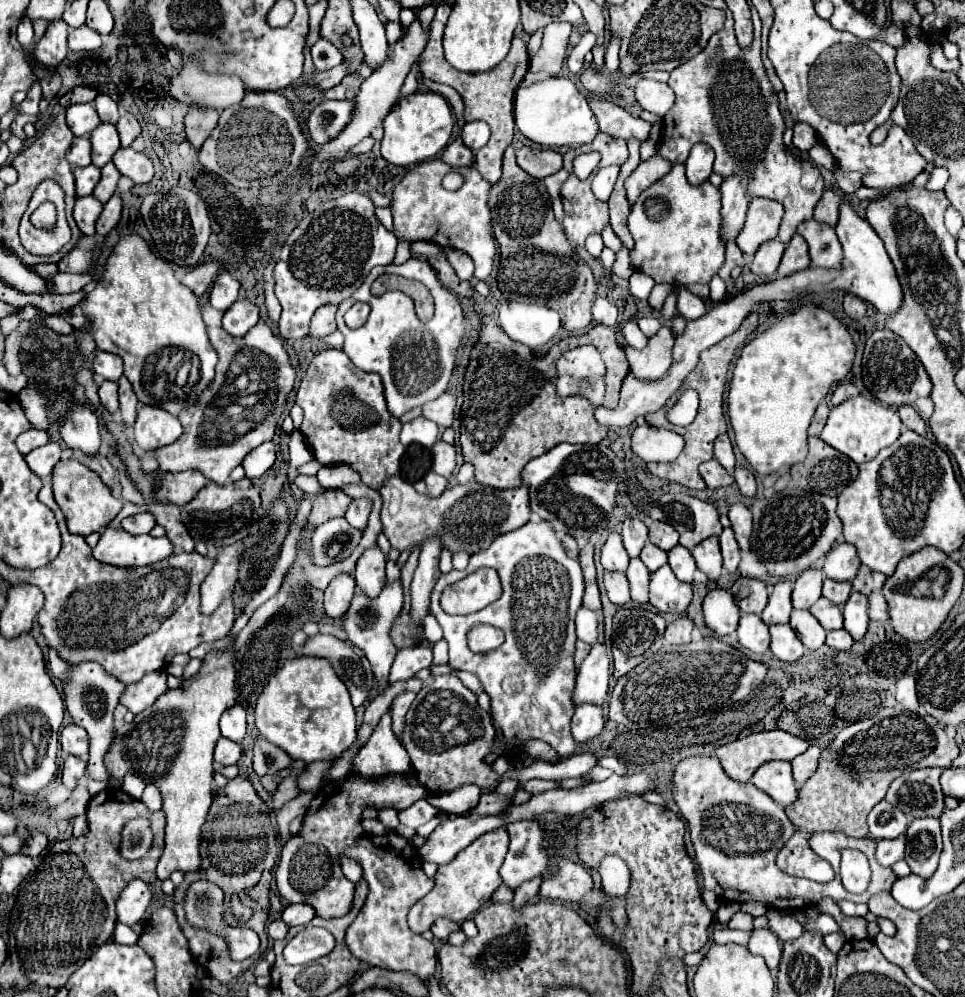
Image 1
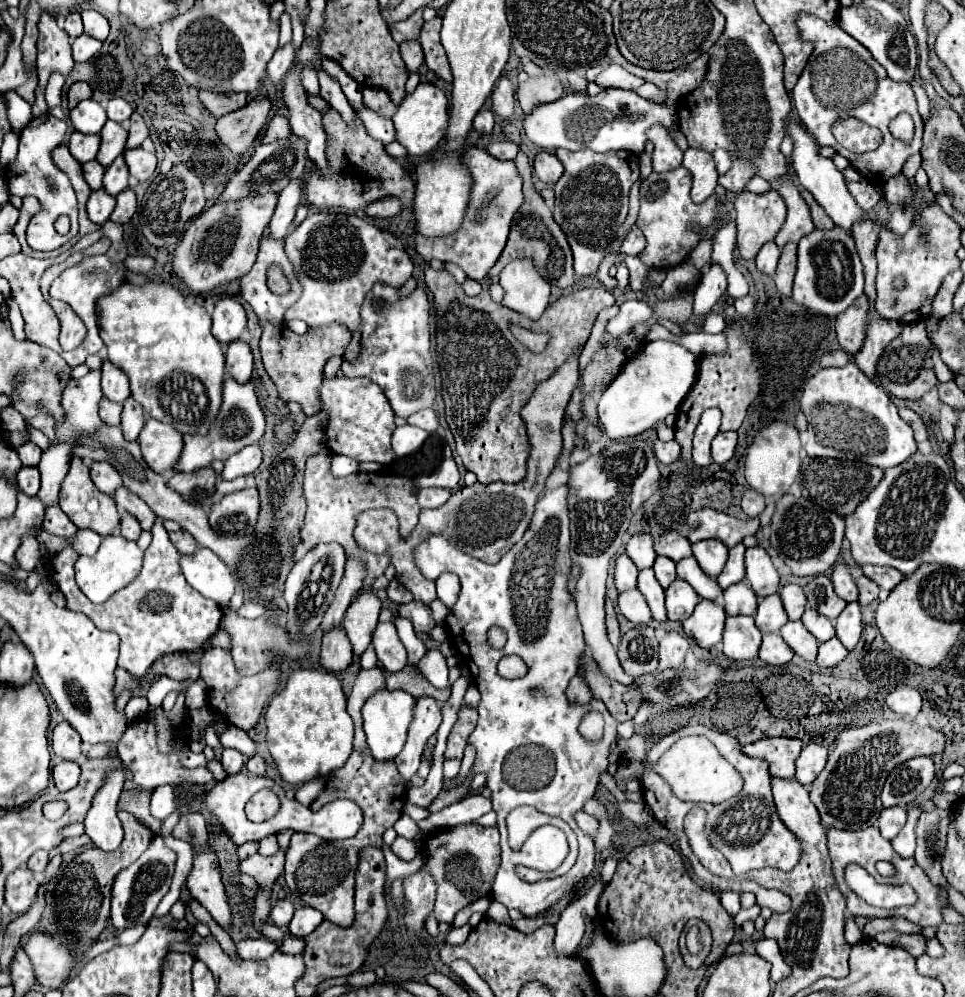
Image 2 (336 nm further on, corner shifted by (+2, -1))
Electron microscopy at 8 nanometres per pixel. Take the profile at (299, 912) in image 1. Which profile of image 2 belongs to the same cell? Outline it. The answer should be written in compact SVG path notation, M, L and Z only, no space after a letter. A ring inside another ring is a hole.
M299 907L289 923L289 931L293 937L307 937L319 923L323 921L323 915L311 907Z

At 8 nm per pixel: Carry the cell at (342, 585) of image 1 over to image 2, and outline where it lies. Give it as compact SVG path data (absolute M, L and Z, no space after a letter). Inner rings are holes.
M341 625L335 629L329 629L327 635L323 637L323 647L321 647L323 667L331 673L345 671L347 665L351 663L351 657L353 657L353 649L345 629Z

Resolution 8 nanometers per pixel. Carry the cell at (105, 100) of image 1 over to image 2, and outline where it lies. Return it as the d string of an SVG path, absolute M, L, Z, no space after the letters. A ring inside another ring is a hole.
M119 97L111 99L111 101L105 105L105 111L107 111L107 117L109 117L111 121L119 121L119 123L125 123L125 121L131 117L131 113L133 113L131 105L129 105L125 99L119 99Z

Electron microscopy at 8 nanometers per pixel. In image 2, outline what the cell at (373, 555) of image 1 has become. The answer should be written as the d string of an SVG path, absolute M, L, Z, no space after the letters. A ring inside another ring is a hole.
M363 591L351 601L351 607L347 609L347 615L343 619L343 627L347 631L355 655L361 655L371 643L371 635L377 627L379 609L381 601L373 591Z

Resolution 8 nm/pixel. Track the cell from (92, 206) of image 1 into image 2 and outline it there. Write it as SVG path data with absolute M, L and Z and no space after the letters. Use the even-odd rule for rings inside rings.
M99 189L99 191L93 191L87 201L87 215L93 223L103 225L109 219L113 207L115 207L115 197L107 195L105 189Z

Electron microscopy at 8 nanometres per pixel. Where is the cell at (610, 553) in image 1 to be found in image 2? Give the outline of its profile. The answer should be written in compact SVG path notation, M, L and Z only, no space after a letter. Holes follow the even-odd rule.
M621 553L615 561L615 587L617 591L627 591L637 587L637 573L639 569L635 563L627 557L627 553Z

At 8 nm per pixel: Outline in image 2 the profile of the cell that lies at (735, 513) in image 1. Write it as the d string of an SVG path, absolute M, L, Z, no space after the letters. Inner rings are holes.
M749 547L745 551L745 567L747 567L745 579L757 597L767 597L777 591L779 575L763 547Z

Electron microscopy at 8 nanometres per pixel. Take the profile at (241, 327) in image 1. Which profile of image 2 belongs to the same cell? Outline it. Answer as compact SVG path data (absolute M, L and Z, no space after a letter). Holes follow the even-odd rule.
M237 339L235 343L227 345L225 369L239 383L245 383L245 379L251 377L251 373L253 373L253 355L251 355L251 349L245 341Z

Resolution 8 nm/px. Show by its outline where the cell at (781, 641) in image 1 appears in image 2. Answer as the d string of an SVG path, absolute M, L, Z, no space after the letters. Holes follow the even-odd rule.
M765 633L763 645L759 649L759 657L769 665L783 665L793 659L793 649L785 643L779 633Z

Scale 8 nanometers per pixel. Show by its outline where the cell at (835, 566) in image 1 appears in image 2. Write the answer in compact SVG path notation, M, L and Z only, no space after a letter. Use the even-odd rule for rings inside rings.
M837 563L833 567L833 573L831 573L831 581L833 581L833 587L835 587L835 593L845 599L845 601L857 601L857 585L855 585L855 579L851 575L851 569L849 565L845 563Z

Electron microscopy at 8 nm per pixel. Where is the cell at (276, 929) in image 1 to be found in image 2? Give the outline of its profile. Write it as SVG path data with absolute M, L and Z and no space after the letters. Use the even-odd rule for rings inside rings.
M283 899L283 901L275 901L275 907L271 909L271 919L277 927L287 927L289 921L293 917L293 903Z

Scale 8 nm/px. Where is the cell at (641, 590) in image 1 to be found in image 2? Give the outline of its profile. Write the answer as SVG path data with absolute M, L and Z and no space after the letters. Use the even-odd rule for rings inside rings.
M643 569L639 571L639 579L637 579L637 589L643 593L643 597L647 599L647 605L651 609L653 619L657 621L665 621L667 613L665 613L665 593L663 587L657 583L653 569Z

